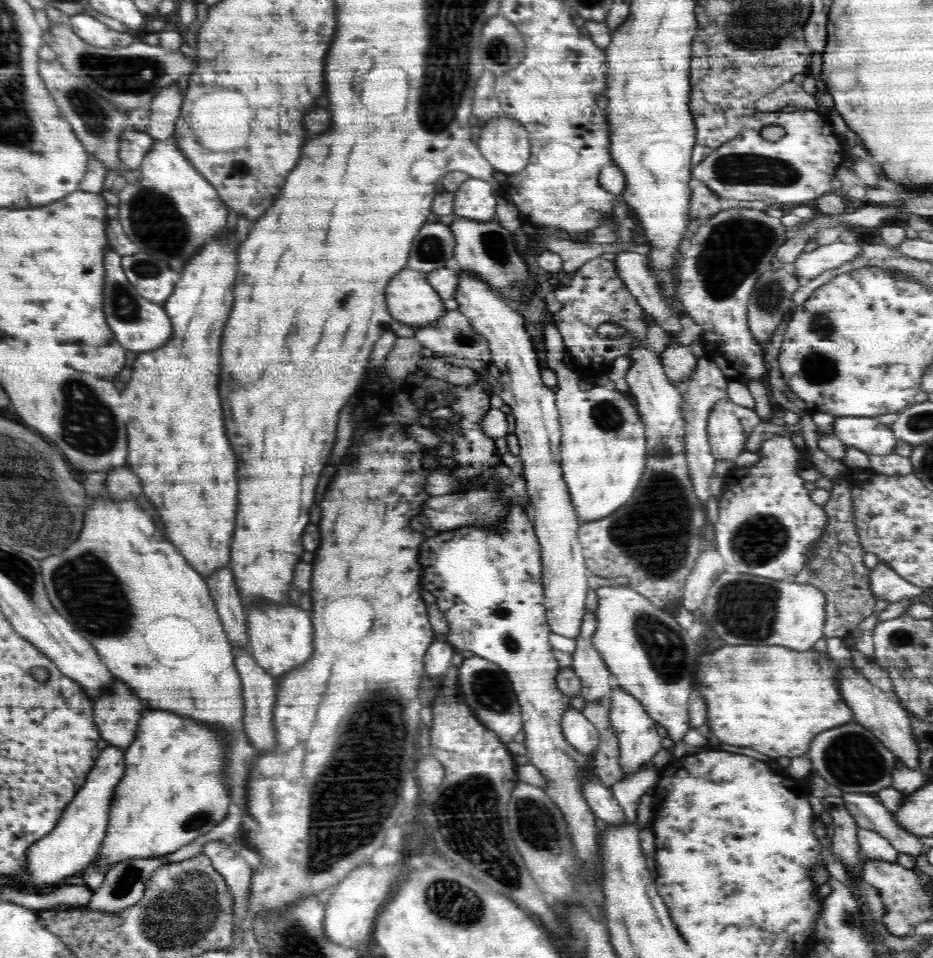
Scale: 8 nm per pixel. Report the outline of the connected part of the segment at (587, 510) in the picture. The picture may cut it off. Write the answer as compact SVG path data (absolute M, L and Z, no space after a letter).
M554 321L545 323L544 349L545 366L553 370L557 376L558 390L555 392L555 403L561 424L560 466L573 508L575 508L578 521L581 523L606 518L634 497L644 474L647 442L641 418L636 414L636 407L629 400L628 395L617 389L608 390L604 386L595 384L590 390L580 390L578 382L581 377L566 367L565 344Z

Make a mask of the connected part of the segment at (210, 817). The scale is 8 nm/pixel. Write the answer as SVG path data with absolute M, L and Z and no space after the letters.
M144 712L139 720L135 741L125 754L125 774L113 790L98 862L82 874L90 890L98 890L108 866L120 860L172 854L210 832L228 814L228 802L232 802L227 786L224 790L212 778L216 746L212 746L212 738L204 730L196 730L192 722L180 722L172 714Z

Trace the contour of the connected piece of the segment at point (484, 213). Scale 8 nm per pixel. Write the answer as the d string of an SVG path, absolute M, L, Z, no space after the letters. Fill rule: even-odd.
M470 177L455 194L454 213L462 218L490 222L495 220L496 191L489 182Z

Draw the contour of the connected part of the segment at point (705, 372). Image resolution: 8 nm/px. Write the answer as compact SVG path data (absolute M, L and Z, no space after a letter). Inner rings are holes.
M704 356L699 357L692 374L690 374L689 381L682 384L683 417L685 417L686 421L685 454L691 470L692 486L695 494L700 498L700 503L704 506L704 511L708 498L712 496L710 493L710 480L712 472L714 472L714 462L716 462L716 457L712 455L710 443L708 442L707 420L713 404L718 400L727 399L727 386L728 380L721 374L721 370L717 368L712 360L707 360Z

